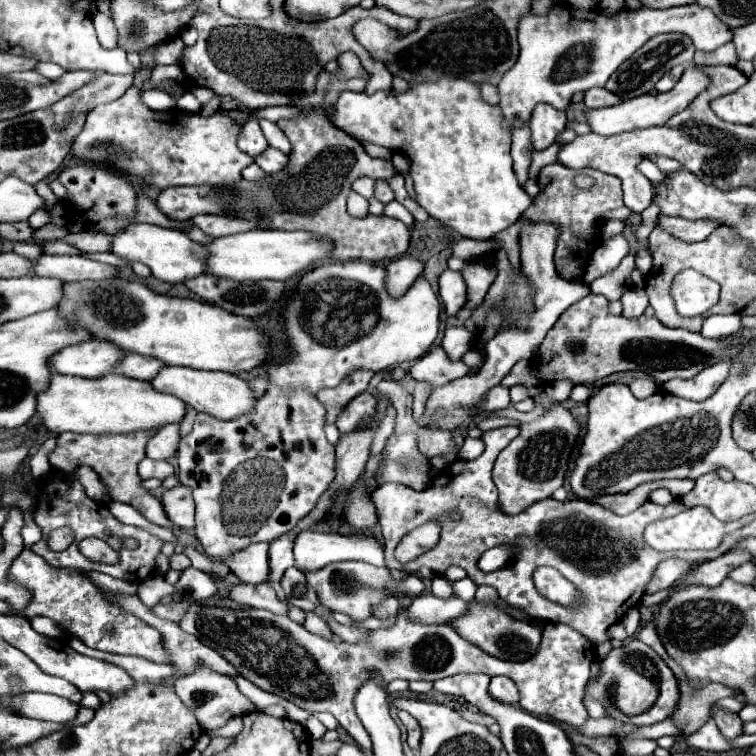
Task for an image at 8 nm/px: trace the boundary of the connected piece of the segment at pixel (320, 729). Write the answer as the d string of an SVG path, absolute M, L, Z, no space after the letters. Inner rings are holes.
M310 716L310 720L304 724L304 728L306 728L306 732L308 732L312 738L320 738L320 736L326 732L324 724L318 722L314 716Z

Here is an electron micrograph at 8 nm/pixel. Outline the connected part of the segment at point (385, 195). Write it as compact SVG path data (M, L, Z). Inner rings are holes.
M380 179L375 181L374 196L383 204L394 200L394 193L389 187L386 180Z

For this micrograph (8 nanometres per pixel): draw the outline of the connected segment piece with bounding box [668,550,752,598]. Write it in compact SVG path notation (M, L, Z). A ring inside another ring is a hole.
M736 550L736 552L726 552L726 554L722 554L722 556L716 558L716 560L704 562L704 564L698 566L698 570L690 572L678 586L674 586L672 592L668 594L668 598L670 598L674 592L678 592L680 588L684 588L684 586L692 586L692 584L718 586L718 584L728 576L728 572L730 572L732 568L736 568L736 566L748 562L748 560L752 560L752 556L750 556L748 552L740 552L740 550Z

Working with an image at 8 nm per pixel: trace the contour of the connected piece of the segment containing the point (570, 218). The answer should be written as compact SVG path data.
M550 164L544 166L540 170L540 192L538 196L532 200L532 206L520 216L520 220L516 224L512 224L510 228L506 228L504 232L492 236L490 240L494 240L498 244L498 250L506 252L510 264L514 266L514 270L518 268L518 254L520 254L520 228L524 222L550 222L556 226L558 236L556 236L556 250L554 250L554 266L556 266L556 274L564 280L576 280L586 272L588 260L600 240L598 234L598 226L594 226L596 222L602 220L602 216L608 210L614 210L618 206L624 206L622 199L621 180L613 175L601 174L597 170L591 172L594 178L594 185L588 190L578 188L574 184L574 172L570 168L562 168L560 164Z

